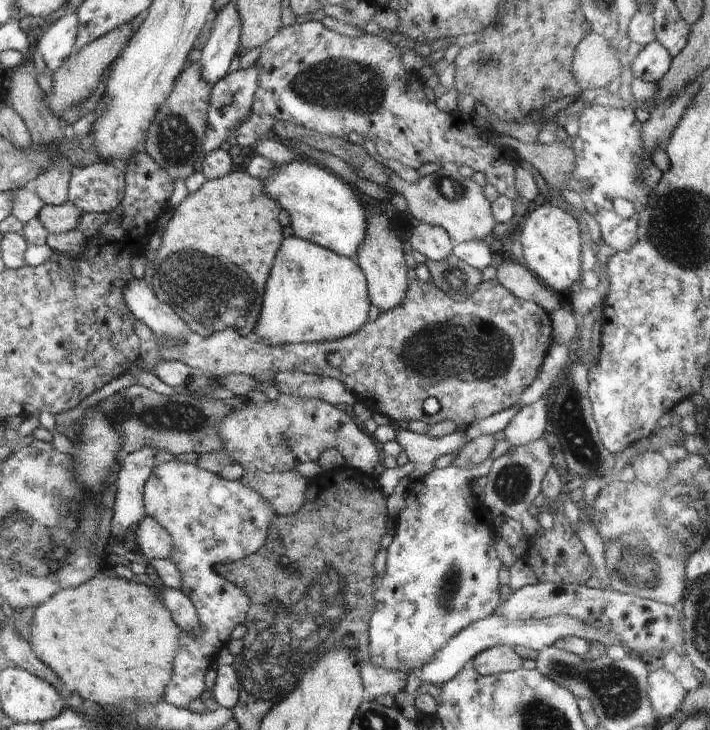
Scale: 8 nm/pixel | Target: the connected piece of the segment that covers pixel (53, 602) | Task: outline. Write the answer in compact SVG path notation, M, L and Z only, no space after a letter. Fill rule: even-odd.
M98 570L96 574L82 584L78 588L70 588L70 590L59 590L53 594L46 602L39 603L32 618L32 626L30 626L30 634L27 636L28 643L32 652L54 671L54 674L65 683L65 687L73 694L78 693L84 700L92 701L102 707L109 709L119 709L127 702L139 702L140 704L156 704L164 701L164 691L170 678L172 678L172 660L174 654L180 646L180 636L182 636L181 628L172 620L169 610L164 608L164 604L156 597L156 594L145 584L140 584L126 580L120 577L109 577L102 570Z

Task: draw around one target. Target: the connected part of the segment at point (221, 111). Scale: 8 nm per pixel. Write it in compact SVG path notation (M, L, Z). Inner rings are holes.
M255 64L248 69L227 73L222 80L213 84L208 105L208 128L202 145L204 154L216 150L230 136L230 132L234 128L237 129L250 116L253 98L258 90L258 76L260 76L259 66Z

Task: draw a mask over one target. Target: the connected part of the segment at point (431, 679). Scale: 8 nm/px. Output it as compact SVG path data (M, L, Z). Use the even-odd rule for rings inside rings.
M492 613L484 620L472 622L468 628L460 630L456 636L453 636L444 644L434 660L426 663L421 669L417 670L419 678L428 684L436 686L443 685L446 681L452 680L464 668L464 665L472 660L479 652L492 648L496 645L521 646L524 648L542 650L545 646L554 645L562 638L581 638L589 643L600 642L606 648L612 644L622 646L622 642L618 642L612 634L606 634L604 630L598 630L596 626L588 626L586 622L580 622L578 618L572 616L552 616L544 617L543 619L528 619L528 620L506 620L500 614Z

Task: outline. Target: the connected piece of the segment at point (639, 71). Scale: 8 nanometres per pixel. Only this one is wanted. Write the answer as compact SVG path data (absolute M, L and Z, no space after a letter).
M654 40L643 45L631 64L633 78L642 82L659 83L672 64L672 56L668 50Z

